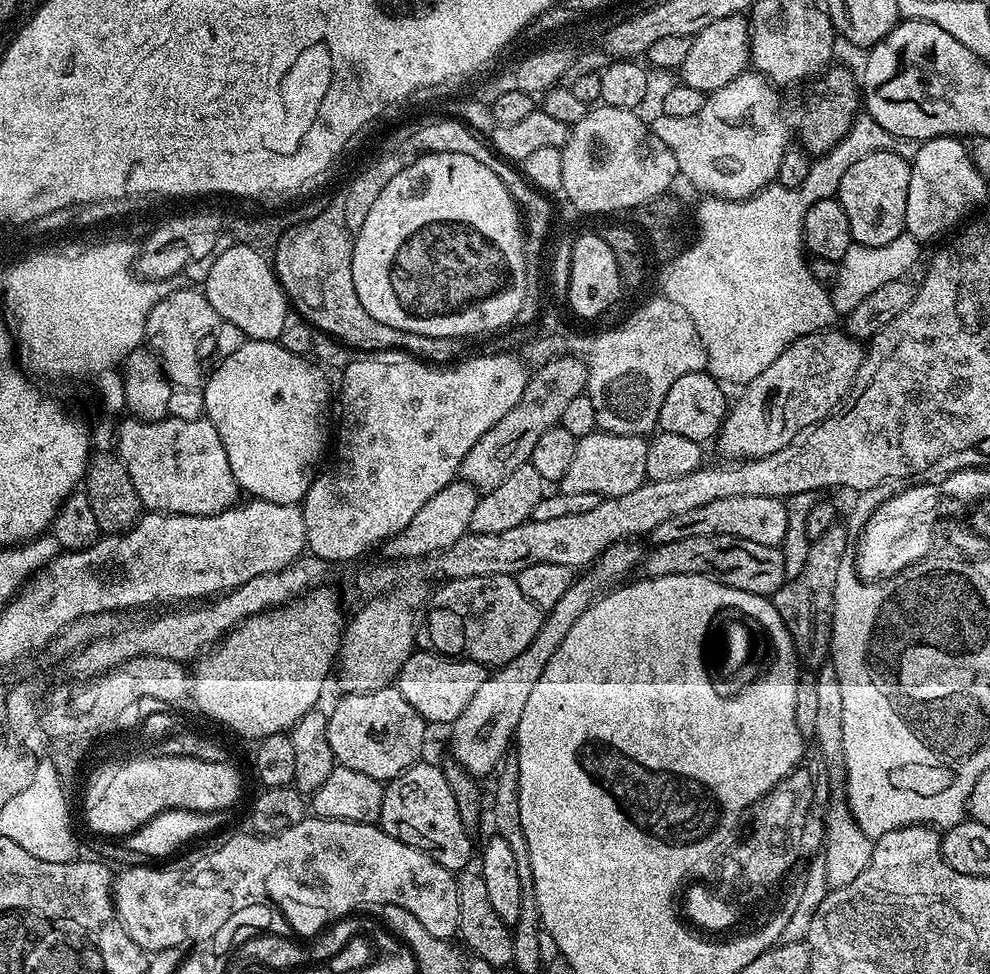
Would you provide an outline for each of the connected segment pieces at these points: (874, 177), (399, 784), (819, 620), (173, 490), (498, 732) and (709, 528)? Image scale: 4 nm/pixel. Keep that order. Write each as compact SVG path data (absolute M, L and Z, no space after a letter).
M875 152L858 158L842 182L838 199L842 210L846 210L853 244L862 246L886 246L894 238L905 235L906 194L910 190L911 163L893 152Z
M417 762L384 784L382 814L378 826L390 838L398 838L426 854L430 854L446 870L459 874L473 863L473 837L466 834L454 794L450 794L450 782L446 782L443 767L437 764Z
M837 522L822 534L822 538L811 541L808 545L806 562L798 574L798 578L785 580L781 588L770 597L772 605L778 610L782 622L786 622L786 630L796 647L796 655L809 669L816 670L829 659L832 651L832 611L834 610L834 586L838 582L838 566L842 554L846 554L846 546L850 542L850 533L843 523Z
M176 415L163 420L127 418L115 429L115 451L134 482L134 490L138 490L141 505L149 512L187 516L209 516L236 507L242 489L230 470L230 458L226 458L218 430L206 418L187 420Z
M621 542L610 546L603 554L591 564L591 566L573 579L570 590L562 594L562 599L550 609L541 619L538 634L534 634L534 642L503 666L497 667L489 675L486 682L482 682L481 688L474 694L470 706L462 710L462 714L451 725L452 752L451 759L456 760L470 775L477 778L491 777L500 767L500 761L509 755L510 745L513 743L516 727L522 718L522 710L526 710L526 698L534 690L538 678L542 678L542 670L554 658L554 650L562 646L562 638L570 634L570 626L586 614L586 610L595 600L600 599L617 582L623 581L624 576L632 567L639 565L642 560L642 550L636 542Z
M742 494L730 498L717 498L715 502L706 502L706 506L694 506L694 510L686 510L674 518L662 522L650 534L653 545L674 542L678 538L694 538L695 536L733 536L746 538L749 542L758 542L761 546L779 548L786 538L788 525L788 506L779 496L759 496L758 494Z

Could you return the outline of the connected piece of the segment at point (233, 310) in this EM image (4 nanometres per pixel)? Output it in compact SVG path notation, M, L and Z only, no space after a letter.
M235 243L232 249L214 262L209 276L202 283L202 291L221 321L238 326L247 339L279 341L290 301L280 287L269 257L263 251Z

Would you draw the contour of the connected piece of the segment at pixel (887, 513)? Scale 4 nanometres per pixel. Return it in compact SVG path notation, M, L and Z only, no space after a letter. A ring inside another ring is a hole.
M922 482L912 486L888 499L864 524L856 542L856 572L860 579L870 582L875 576L890 574L926 550L934 522L936 498L931 484Z

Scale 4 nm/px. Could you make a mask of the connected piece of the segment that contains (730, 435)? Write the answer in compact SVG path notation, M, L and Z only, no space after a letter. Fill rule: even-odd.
M825 330L798 338L758 378L743 385L740 397L729 407L720 427L724 460L757 460L782 450L798 434L832 415L852 388L858 366L864 361L865 345L847 331Z

